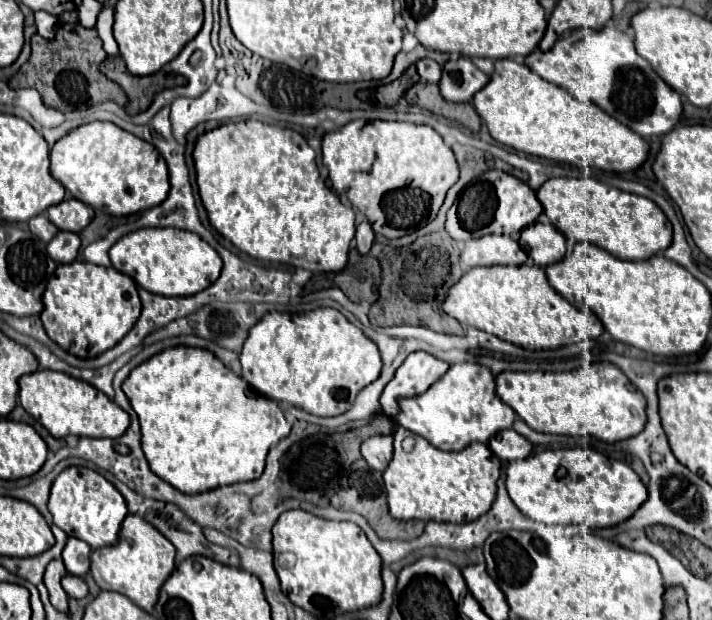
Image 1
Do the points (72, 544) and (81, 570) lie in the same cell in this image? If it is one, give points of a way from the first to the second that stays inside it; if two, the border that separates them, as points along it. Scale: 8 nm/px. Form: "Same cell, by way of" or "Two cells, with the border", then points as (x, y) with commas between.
Same cell, by way of (73, 564)

